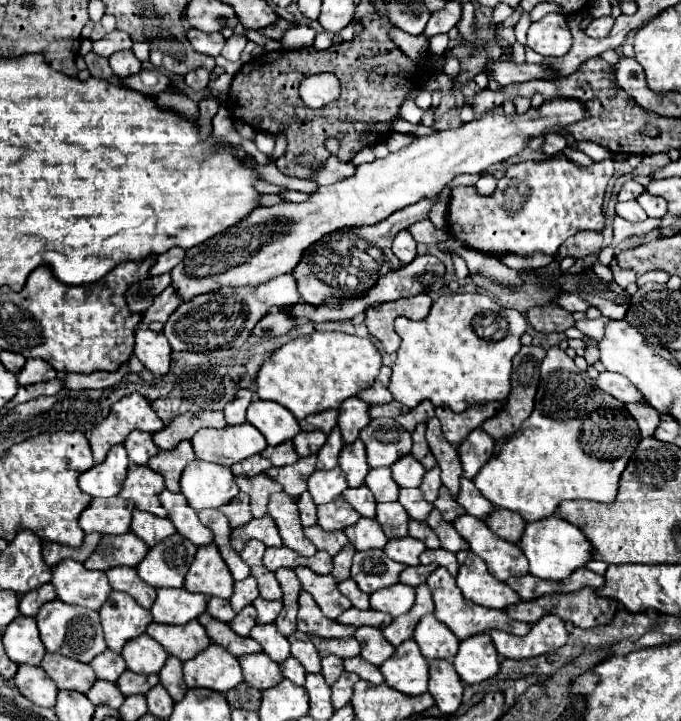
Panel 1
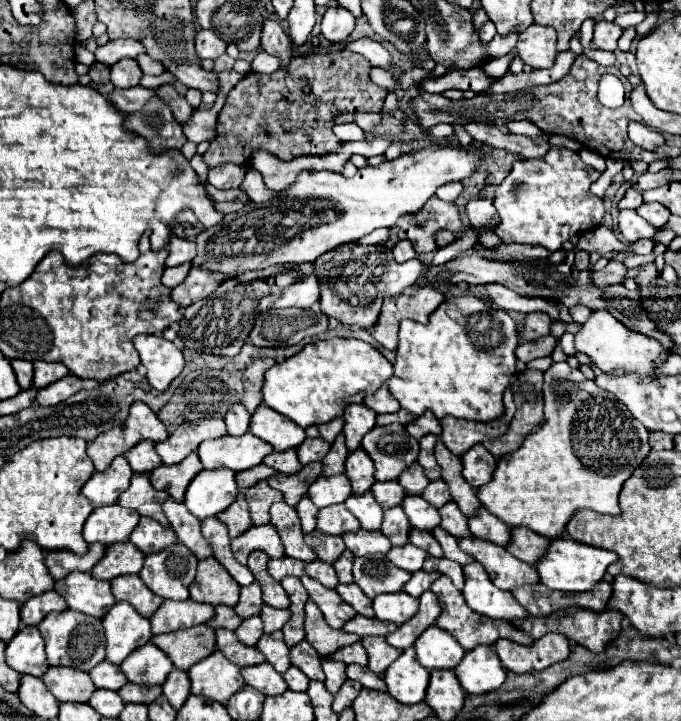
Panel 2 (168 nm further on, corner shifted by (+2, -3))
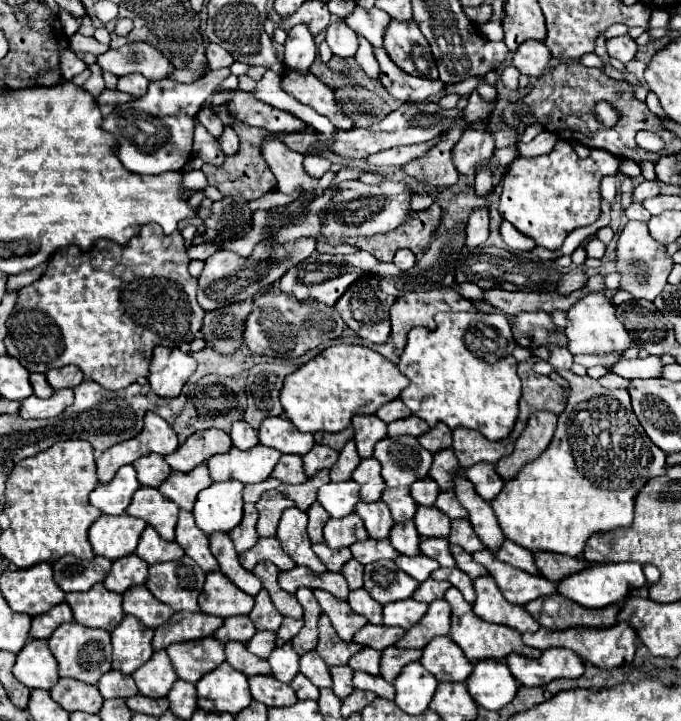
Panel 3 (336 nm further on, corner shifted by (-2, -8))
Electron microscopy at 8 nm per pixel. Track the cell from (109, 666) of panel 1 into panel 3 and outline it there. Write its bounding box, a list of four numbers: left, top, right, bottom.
[97,669,139,699]

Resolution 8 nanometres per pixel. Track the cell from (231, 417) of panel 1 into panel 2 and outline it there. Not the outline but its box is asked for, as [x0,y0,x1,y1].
[225,404,251,436]

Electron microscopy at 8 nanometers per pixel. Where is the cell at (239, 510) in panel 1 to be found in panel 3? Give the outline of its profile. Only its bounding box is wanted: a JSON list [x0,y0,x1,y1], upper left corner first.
[229,503,259,553]

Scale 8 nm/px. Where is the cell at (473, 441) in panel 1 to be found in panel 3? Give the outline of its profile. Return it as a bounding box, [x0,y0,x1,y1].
[465,465,503,501]

